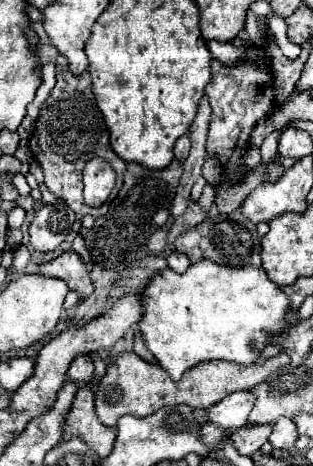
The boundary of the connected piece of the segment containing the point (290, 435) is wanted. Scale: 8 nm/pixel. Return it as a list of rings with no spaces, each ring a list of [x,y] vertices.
[[[279,418],[275,424],[273,424],[273,432],[269,436],[269,442],[273,444],[273,448],[283,448],[283,450],[289,450],[293,448],[295,440],[297,440],[297,428],[295,424],[291,422],[291,418]]]

